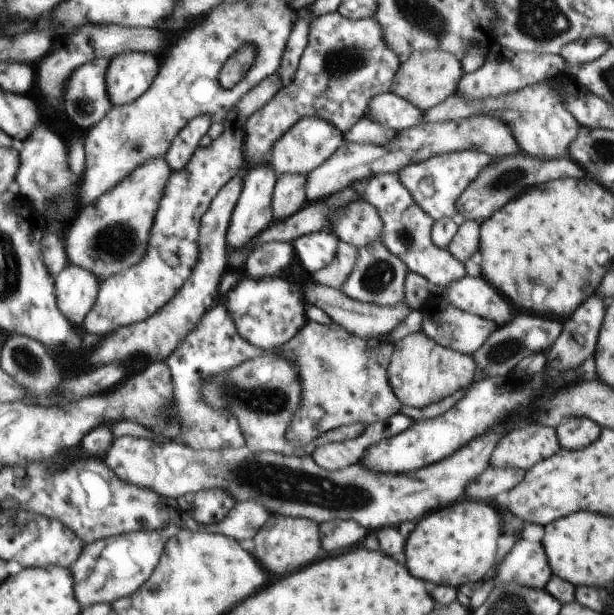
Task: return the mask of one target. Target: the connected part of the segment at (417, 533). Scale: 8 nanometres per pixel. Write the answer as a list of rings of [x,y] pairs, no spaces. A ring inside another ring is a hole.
[[[480,500],[456,501],[418,521],[406,541],[406,567],[412,575],[436,585],[459,588],[465,583],[476,583],[496,565],[502,525],[503,518],[492,505]]]

